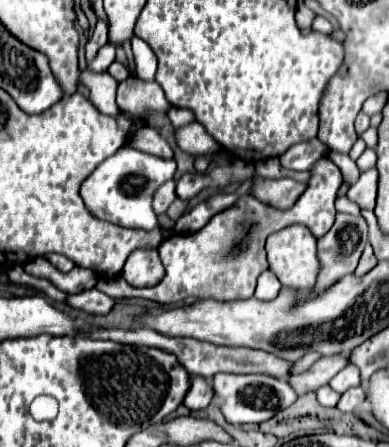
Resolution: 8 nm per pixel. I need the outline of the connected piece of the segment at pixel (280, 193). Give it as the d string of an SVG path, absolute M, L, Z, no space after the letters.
M260 176L254 178L254 196L266 204L280 206L280 210L290 208L298 196L304 192L306 184L294 178L278 178L278 180L264 180Z

